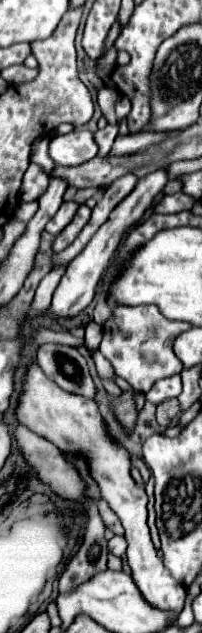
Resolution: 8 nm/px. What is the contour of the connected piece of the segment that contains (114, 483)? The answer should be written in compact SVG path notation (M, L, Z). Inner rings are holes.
M32 362L28 366L22 386L24 388L22 388L22 394L18 396L18 406L16 406L18 422L28 426L38 436L54 442L64 454L82 452L88 458L92 478L98 482L102 498L110 504L110 508L116 512L116 516L120 518L120 522L126 530L126 534L124 534L126 542L128 542L126 558L128 558L130 574L132 574L140 594L144 594L142 598L146 598L146 602L150 602L154 608L160 608L160 610L172 612L172 614L180 614L184 608L184 600L186 600L186 588L170 576L170 572L164 568L162 560L156 554L156 548L150 540L150 530L146 524L148 496L146 496L144 488L136 486L136 482L132 480L130 454L110 440L94 400L62 390L56 382L46 378L46 374L40 370L40 366L36 362Z

